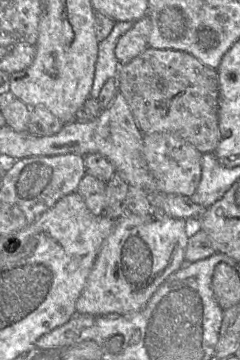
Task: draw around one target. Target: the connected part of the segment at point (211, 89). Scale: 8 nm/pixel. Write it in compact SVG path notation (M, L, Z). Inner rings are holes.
M148 46L130 62L120 65L116 81L117 90L124 96L143 134L170 132L191 143L202 154L215 151L221 140L216 69L185 51Z

